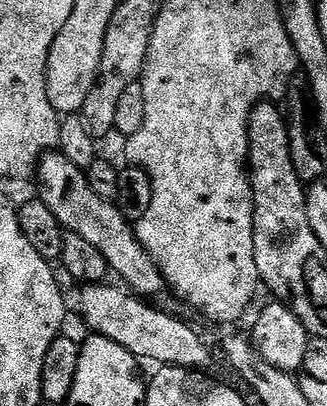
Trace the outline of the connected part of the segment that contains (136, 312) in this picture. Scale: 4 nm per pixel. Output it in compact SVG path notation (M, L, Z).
M94 283L86 286L80 297L82 315L91 332L108 338L139 359L152 359L158 365L168 364L183 369L206 369L212 355L199 335L184 321L160 311L121 286Z

